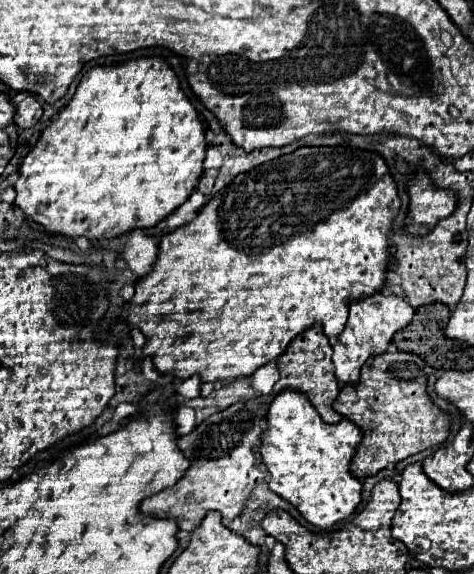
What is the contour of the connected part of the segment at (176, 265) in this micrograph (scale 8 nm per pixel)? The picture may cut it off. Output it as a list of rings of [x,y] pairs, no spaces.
[[[347,145],[339,147],[299,147],[289,155],[283,155],[279,159],[273,159],[269,163],[263,163],[247,173],[241,173],[235,177],[237,185],[227,185],[219,195],[213,195],[209,203],[199,211],[199,215],[175,229],[173,233],[167,233],[159,243],[159,257],[153,265],[153,271],[145,275],[135,285],[133,301],[129,302],[130,309],[124,311],[120,319],[129,326],[135,325],[143,331],[147,343],[143,347],[143,355],[153,355],[153,365],[161,373],[173,373],[179,379],[187,379],[191,375],[201,375],[203,381],[215,383],[217,379],[239,379],[251,375],[255,369],[267,365],[269,361],[283,355],[291,339],[295,339],[301,331],[309,329],[313,323],[321,323],[325,329],[325,335],[329,339],[335,339],[341,335],[349,303],[357,299],[365,299],[371,293],[383,291],[387,283],[387,263],[389,263],[389,231],[393,225],[393,219],[399,213],[399,195],[397,185],[389,173],[389,167],[385,159],[375,151],[363,151]]]

